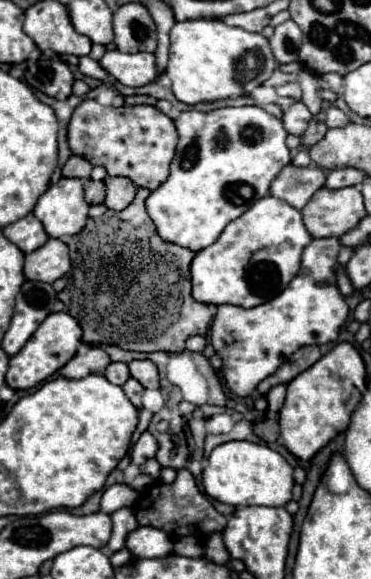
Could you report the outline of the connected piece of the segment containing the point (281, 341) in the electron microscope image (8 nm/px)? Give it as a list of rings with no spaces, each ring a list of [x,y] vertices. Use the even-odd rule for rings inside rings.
[[[338,238],[312,240],[302,254],[302,272],[280,296],[250,310],[230,304],[218,306],[210,334],[216,354],[222,358],[222,374],[232,394],[242,398],[250,396],[256,386],[274,374],[300,346],[320,346],[338,338],[338,332],[348,318],[348,306],[334,276],[338,250]],[[316,282],[326,282],[326,286],[318,286]]]

